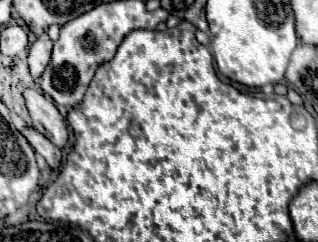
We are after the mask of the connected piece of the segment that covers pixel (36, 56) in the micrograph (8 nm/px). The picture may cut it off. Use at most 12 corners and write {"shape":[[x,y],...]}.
{"shape":[[44,34],[30,46],[28,66],[34,78],[44,74],[52,40]]}

